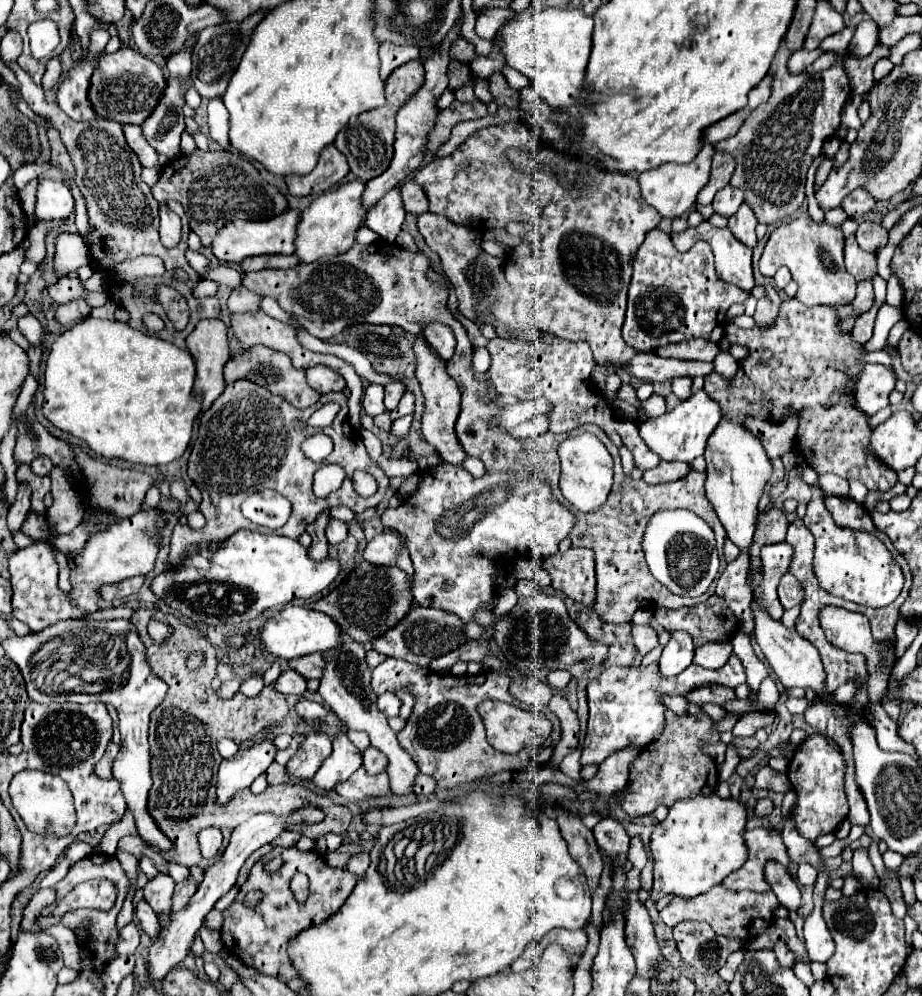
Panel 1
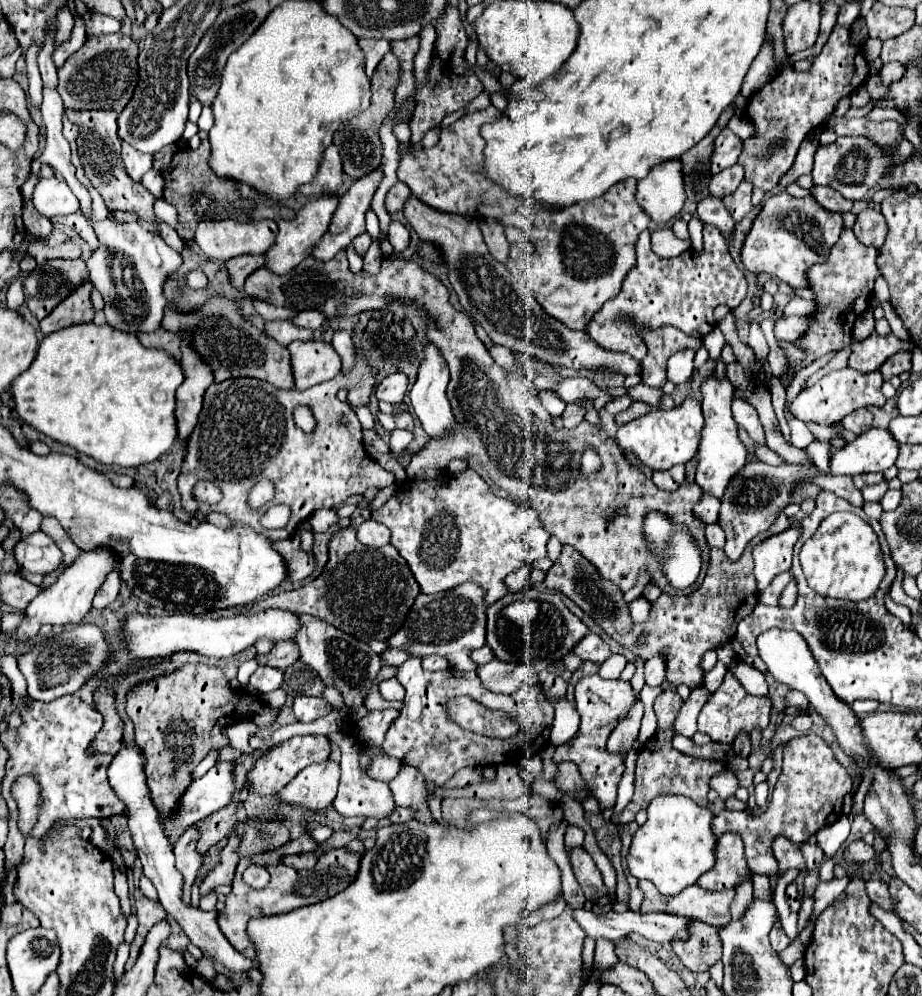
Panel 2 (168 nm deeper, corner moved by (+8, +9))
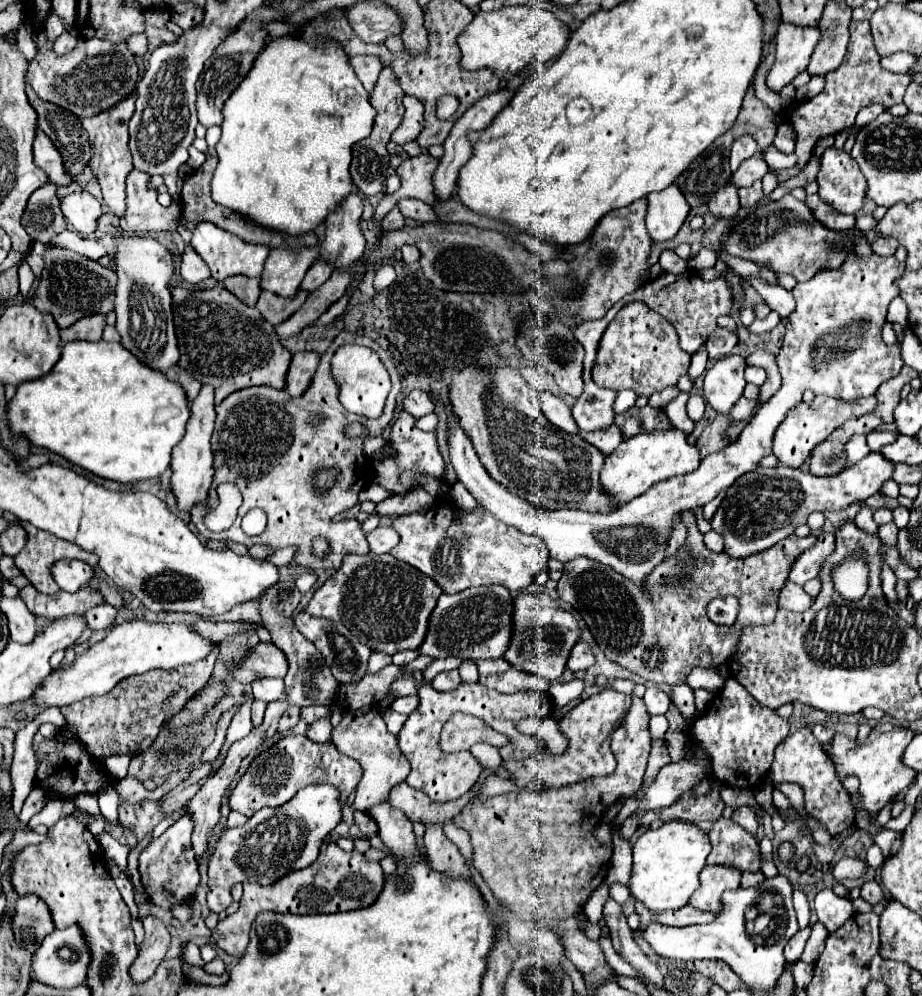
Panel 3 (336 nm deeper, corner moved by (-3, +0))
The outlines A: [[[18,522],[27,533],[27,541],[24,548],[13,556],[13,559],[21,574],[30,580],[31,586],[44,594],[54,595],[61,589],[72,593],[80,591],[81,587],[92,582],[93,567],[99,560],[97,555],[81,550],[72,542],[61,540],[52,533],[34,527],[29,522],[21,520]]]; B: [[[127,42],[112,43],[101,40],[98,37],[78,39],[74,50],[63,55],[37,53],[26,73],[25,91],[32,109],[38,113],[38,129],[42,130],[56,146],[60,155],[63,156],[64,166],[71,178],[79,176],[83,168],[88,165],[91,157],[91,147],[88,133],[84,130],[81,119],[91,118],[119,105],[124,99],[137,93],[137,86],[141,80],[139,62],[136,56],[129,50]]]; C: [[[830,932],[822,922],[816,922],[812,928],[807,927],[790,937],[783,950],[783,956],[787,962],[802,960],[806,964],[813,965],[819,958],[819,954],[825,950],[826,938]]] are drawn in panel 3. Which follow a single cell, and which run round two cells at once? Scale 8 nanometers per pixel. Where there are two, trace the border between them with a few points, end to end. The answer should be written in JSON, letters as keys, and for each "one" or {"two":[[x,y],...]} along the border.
{"A":{"two":[[92,567],[87,562],[76,558],[58,559],[49,567],[49,571],[60,589]]},"B":{"two":[[26,84],[41,99],[55,103],[81,118]]},"C":{"two":[[811,928],[805,944],[800,959]]}}

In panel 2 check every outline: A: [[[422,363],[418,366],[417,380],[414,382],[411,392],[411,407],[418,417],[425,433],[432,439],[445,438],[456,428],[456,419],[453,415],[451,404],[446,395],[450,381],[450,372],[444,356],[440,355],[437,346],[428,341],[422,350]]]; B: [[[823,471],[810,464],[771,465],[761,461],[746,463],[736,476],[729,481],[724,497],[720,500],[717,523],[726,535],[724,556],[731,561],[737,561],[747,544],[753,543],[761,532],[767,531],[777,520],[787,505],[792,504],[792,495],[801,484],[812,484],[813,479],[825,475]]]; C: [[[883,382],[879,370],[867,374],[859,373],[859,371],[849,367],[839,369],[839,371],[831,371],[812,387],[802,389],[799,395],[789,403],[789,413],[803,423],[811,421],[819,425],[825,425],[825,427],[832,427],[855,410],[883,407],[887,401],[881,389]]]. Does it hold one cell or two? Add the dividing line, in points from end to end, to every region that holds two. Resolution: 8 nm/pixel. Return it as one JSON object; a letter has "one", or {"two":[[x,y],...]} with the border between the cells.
{"A":"one","B":"one","C":"one"}

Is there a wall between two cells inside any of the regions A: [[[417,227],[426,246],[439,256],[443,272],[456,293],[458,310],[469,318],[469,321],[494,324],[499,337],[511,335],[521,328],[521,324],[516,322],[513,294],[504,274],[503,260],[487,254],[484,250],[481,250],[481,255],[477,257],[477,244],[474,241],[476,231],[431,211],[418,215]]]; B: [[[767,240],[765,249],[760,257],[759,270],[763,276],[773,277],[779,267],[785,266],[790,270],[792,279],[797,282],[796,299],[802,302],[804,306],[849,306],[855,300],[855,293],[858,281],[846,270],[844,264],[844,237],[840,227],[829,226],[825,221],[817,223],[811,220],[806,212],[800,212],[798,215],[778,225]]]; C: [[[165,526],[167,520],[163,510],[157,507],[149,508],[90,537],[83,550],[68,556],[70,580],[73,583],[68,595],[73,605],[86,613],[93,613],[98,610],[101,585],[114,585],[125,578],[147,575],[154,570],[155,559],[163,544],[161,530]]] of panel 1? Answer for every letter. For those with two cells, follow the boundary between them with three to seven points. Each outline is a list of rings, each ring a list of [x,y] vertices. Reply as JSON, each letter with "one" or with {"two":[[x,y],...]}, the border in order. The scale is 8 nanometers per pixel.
{"A":"one","B":"one","C":"one"}

